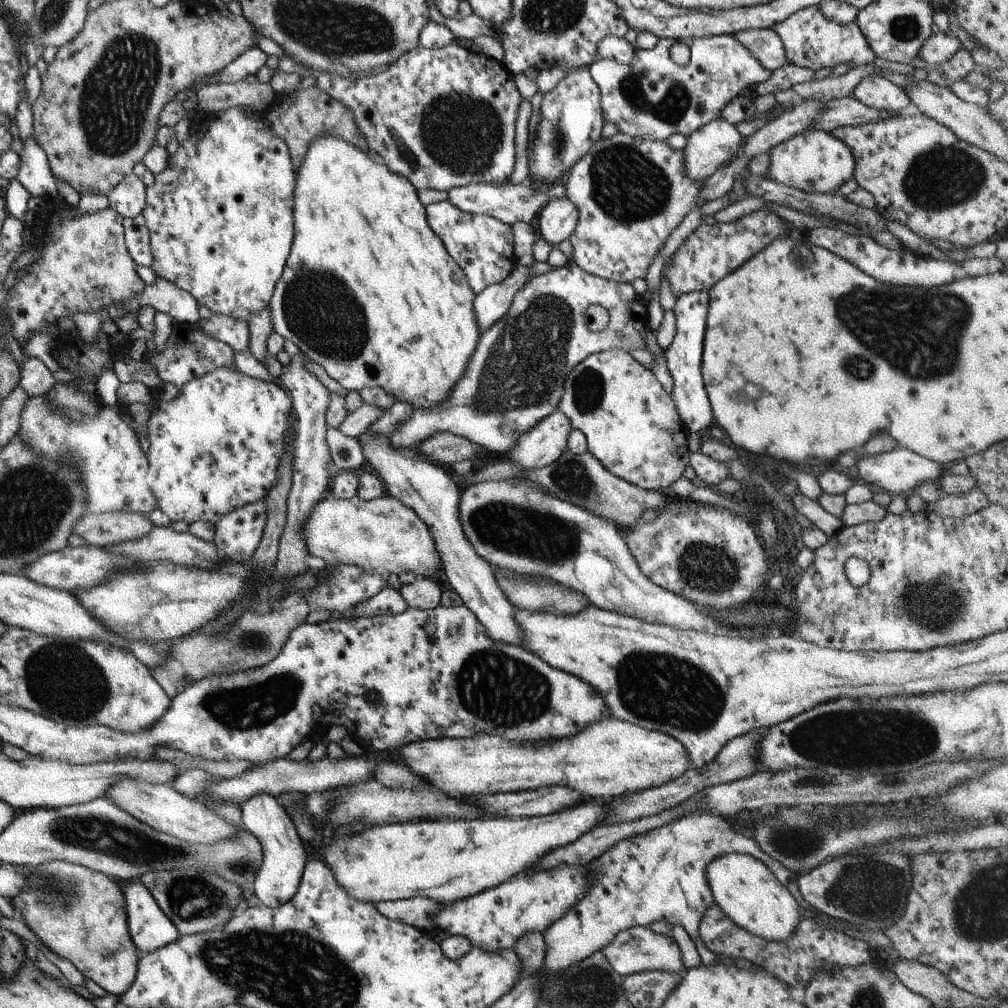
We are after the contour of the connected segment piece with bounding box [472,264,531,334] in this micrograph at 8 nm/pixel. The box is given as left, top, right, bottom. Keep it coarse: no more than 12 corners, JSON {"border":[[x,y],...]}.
{"border":[[516,265],[473,299],[480,334],[508,311],[531,278]]}

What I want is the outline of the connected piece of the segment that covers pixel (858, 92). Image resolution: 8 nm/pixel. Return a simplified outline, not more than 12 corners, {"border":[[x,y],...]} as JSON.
{"border":[[883,75],[862,78],[852,96],[864,105],[897,114],[910,102]]}

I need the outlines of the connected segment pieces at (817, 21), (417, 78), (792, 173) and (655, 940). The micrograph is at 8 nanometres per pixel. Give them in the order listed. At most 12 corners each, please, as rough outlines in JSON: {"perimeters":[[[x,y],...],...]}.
{"perimeters":[[[818,5],[769,29],[789,63],[814,71],[876,57],[855,21]],[[454,42],[317,73],[417,191],[499,184],[514,74]],[[813,128],[772,146],[761,177],[835,193],[854,169],[849,147]],[[649,927],[619,931],[601,952],[624,977],[681,975],[675,939]]]}

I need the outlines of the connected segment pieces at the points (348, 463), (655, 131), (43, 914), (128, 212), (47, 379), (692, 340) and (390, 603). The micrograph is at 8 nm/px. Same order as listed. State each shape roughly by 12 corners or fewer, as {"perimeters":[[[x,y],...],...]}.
{"perimeters":[[[327,427],[334,472],[366,468],[359,440]],[[733,35],[657,39],[588,71],[602,119],[665,141],[771,71]],[[57,859],[24,865],[8,901],[99,993],[140,955],[122,883]],[[133,173],[107,194],[108,207],[122,218],[140,214],[145,187]],[[19,358],[18,385],[43,397],[55,381],[36,358]],[[707,291],[675,299],[663,351],[670,398],[689,432],[712,410],[700,375]],[[383,587],[349,616],[396,615],[407,607],[398,590]]]}

